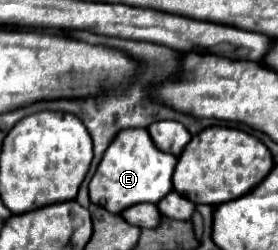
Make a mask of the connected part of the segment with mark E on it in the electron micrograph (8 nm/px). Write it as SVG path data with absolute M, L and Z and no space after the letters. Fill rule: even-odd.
M126 128L116 134L112 144L106 148L104 158L90 180L90 200L112 214L122 214L122 210L142 204L158 202L172 190L172 174L176 166L176 156L158 150L144 128Z

